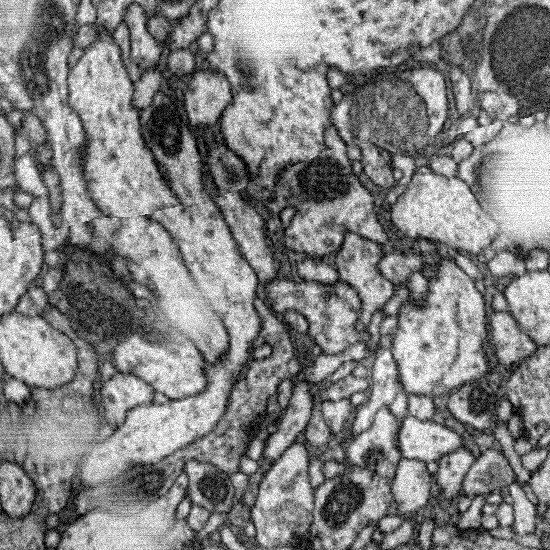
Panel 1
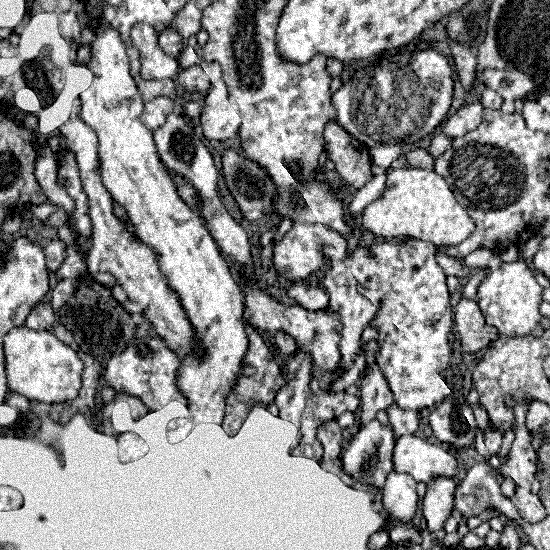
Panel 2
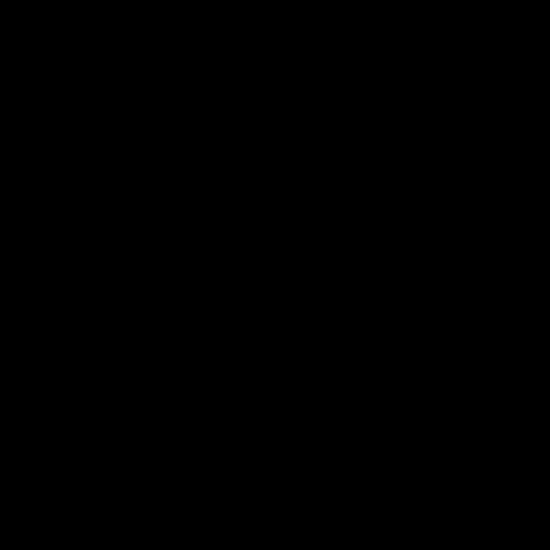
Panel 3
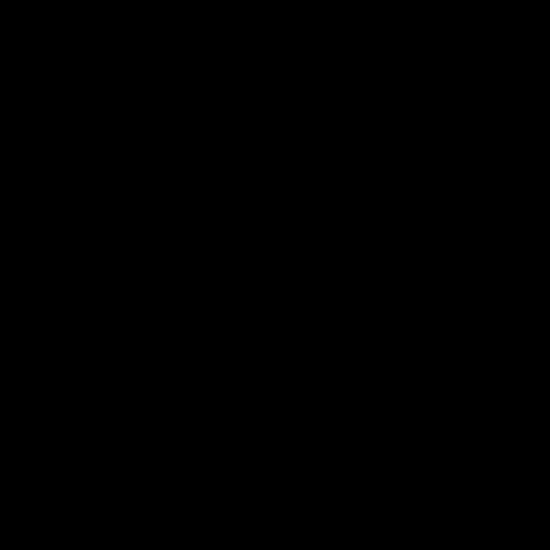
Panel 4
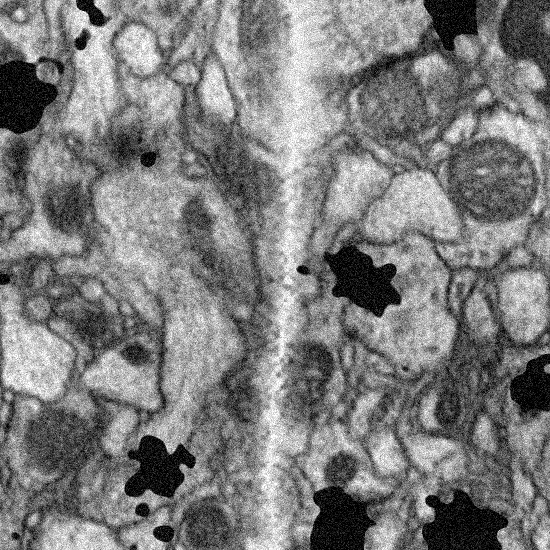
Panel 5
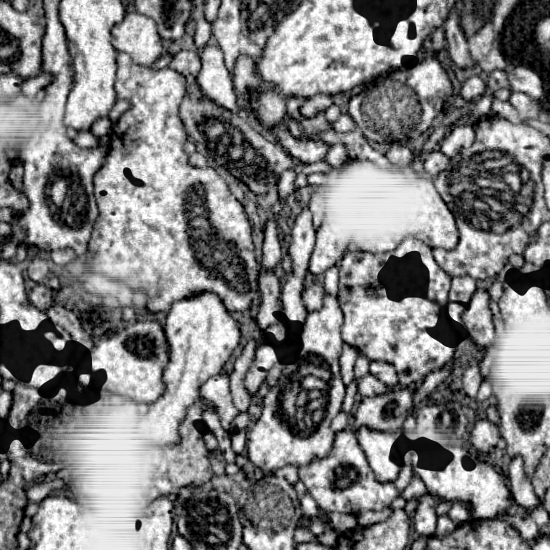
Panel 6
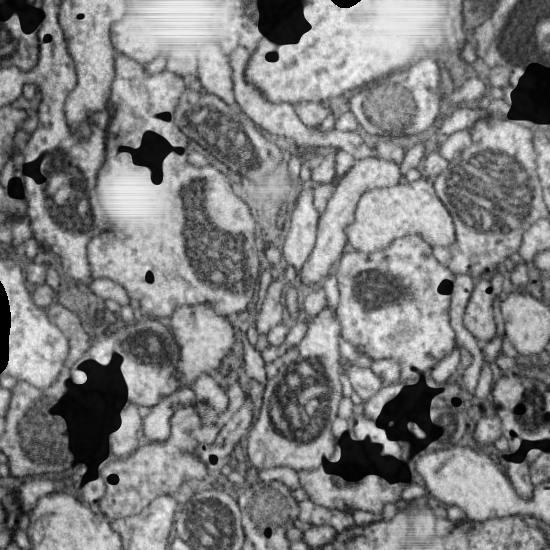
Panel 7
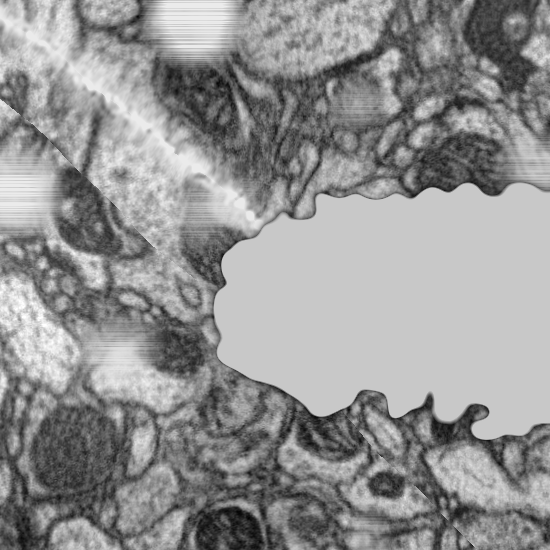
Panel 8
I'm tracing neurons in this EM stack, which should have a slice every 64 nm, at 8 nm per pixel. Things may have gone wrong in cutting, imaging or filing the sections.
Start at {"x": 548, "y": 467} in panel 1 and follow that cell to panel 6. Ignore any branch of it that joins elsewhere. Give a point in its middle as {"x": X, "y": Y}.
{"x": 531, "y": 421}

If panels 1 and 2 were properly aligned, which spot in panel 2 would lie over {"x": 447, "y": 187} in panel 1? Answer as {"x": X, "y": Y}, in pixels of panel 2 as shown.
{"x": 428, "y": 182}

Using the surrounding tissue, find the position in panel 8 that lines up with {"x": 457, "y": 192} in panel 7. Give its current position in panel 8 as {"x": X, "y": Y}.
{"x": 430, "y": 178}

